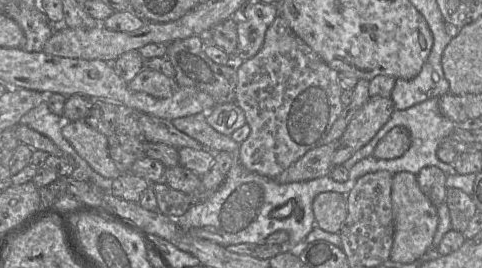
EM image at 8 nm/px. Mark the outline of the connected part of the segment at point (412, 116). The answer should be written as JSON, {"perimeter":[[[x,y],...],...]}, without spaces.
{"perimeter":[[[439,98],[426,100],[405,110],[394,110],[391,116],[392,119],[384,125],[385,133],[389,132],[395,126],[405,127],[411,135],[411,146],[409,150],[403,156],[396,159],[377,159],[373,155],[362,159],[349,169],[348,180],[339,182],[339,185],[346,185],[350,180],[354,180],[353,183],[356,183],[357,180],[365,174],[377,171],[388,171],[391,174],[410,172],[417,176],[422,168],[438,167],[446,174],[446,176],[457,174],[452,164],[446,164],[437,157],[437,151],[440,148],[441,143],[452,136],[452,132],[457,126],[456,123],[446,118],[441,113]]]}

